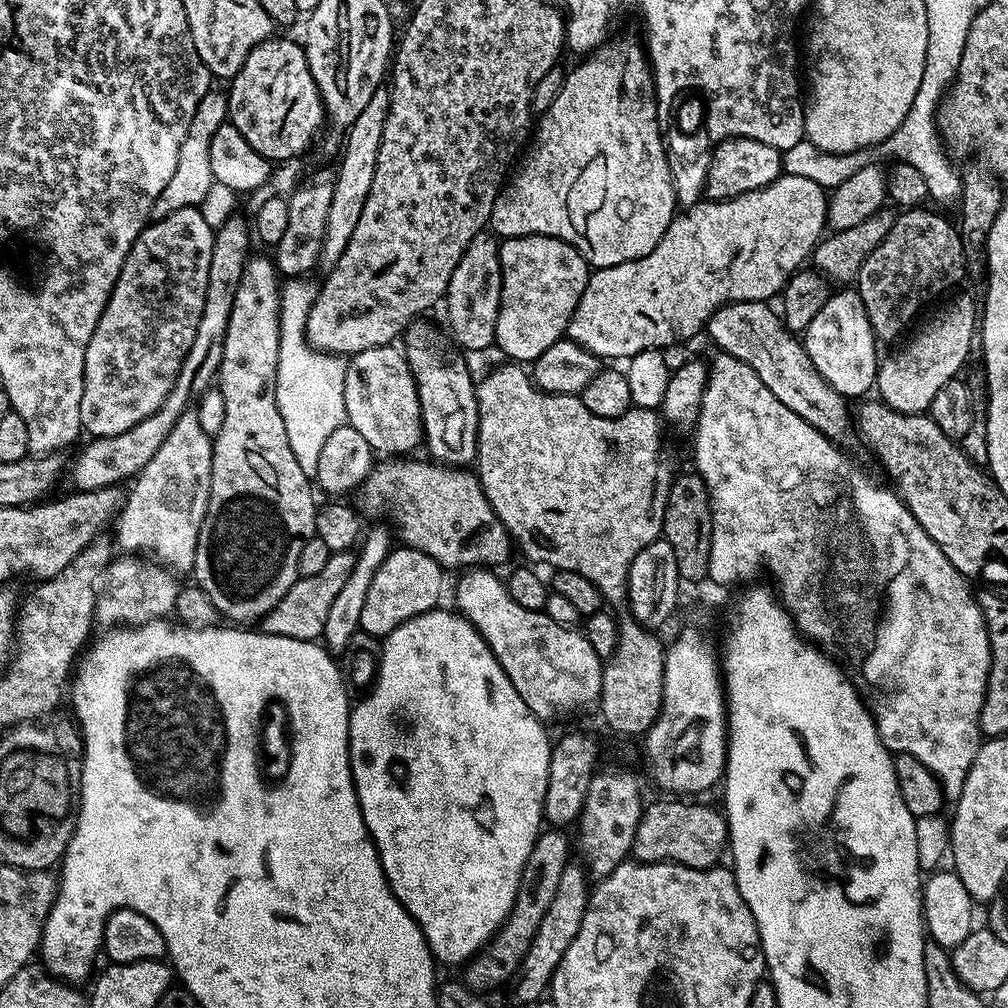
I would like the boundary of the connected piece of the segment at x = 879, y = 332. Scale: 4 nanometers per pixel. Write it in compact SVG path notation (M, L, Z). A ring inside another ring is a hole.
M921 206L901 211L894 226L890 226L890 234L886 234L874 254L862 262L856 275L854 284L866 306L877 341L902 335L927 300L943 297L947 288L954 287L966 276L964 244L957 225L926 209Z

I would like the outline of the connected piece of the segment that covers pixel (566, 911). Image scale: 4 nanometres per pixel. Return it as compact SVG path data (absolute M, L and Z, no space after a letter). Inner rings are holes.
M572 860L565 864L561 881L558 882L558 891L538 925L538 934L534 934L534 942L530 942L530 950L520 964L520 971L514 977L518 1003L535 1005L549 991L558 962L562 962L562 954L570 950L570 942L574 942L578 929L582 926L582 918L586 918L590 895L590 883L588 884L587 879L589 880L587 869L581 863Z

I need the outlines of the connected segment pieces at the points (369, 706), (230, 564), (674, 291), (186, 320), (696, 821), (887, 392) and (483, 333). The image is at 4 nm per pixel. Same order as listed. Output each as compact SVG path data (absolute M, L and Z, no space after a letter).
M440 611L418 614L410 618L410 622L402 622L402 626L398 626L389 636L383 637L378 679L365 695L369 696L348 713L348 757L352 763L352 781L356 787L356 797L360 799L362 818L372 841L376 843L390 890L398 902L402 902L414 922L418 922L422 934L428 939L433 957L441 965L463 966L491 940L516 905L526 858L530 858L530 850L534 850L534 842L542 831L552 744L544 733L545 725L530 711L526 702L522 702L518 690L514 690L510 678L478 630L459 611Z
M253 255L249 259L246 270L242 274L242 282L238 282L238 294L234 294L234 306L230 310L230 322L228 323L228 333L224 339L224 349L222 350L222 362L218 373L218 387L222 398L226 402L226 422L222 422L222 430L212 442L212 477L210 478L210 498L208 499L208 512L204 515L204 525L198 538L198 550L196 551L196 561L192 567L192 572L196 580L195 587L200 588L214 602L217 613L221 617L229 616L229 621L244 622L240 620L263 621L264 616L294 586L294 582L301 577L298 570L298 558L302 558L302 546L311 536L316 535L316 510L318 500L312 497L314 492L313 481L304 473L302 466L294 458L294 450L290 450L290 438L286 438L286 422L278 410L276 401L276 371L278 370L278 350L280 349L280 289L282 287L282 277L276 270L276 265L271 259L264 256Z
M782 174L777 180L770 182L770 186L750 190L746 194L734 197L733 200L705 199L701 203L693 204L691 208L673 216L666 234L662 234L658 246L654 246L654 250L650 250L650 254L646 254L637 260L615 264L609 268L597 268L589 275L586 290L582 290L582 298L568 323L567 339L573 340L575 344L582 346L587 352L601 357L605 361L620 362L616 360L622 359L621 361L623 361L625 358L631 358L634 354L638 354L647 348L668 350L671 344L676 344L679 340L688 340L691 336L698 335L699 332L701 335L705 331L710 317L722 306L734 302L750 302L751 300L771 301L773 299L771 296L775 292L776 295L783 293L784 285L788 283L788 279L795 272L801 271L803 264L800 263L811 257L816 245L825 235L828 223L828 198L829 193L822 186L818 186L818 182L810 182L810 178L798 178L797 176Z
M199 207L174 210L174 214L153 219L148 227L142 229L140 232L140 236L134 242L130 254L124 259L124 265L118 274L116 285L112 288L110 298L103 301L104 309L102 310L102 318L98 318L98 326L90 338L90 346L86 346L80 427L85 433L89 432L87 434L89 437L95 438L97 436L122 434L126 430L138 426L138 422L150 418L150 414L157 412L162 406L162 402L166 402L166 398L178 378L182 362L194 342L194 334L198 330L198 322L202 318L202 306L206 298L206 282L210 274L210 254L212 253L213 239L214 229L206 224L206 219L203 218Z
M660 798L664 800L660 800L657 804L649 803L643 814L640 816L640 821L638 822L638 830L634 834L634 842L632 843L631 855L635 857L635 859L639 860L642 864L685 864L686 866L690 866L691 868L715 868L717 865L721 863L720 855L725 855L726 849L729 847L728 843L728 822L727 819L721 811L719 807L711 808L708 804L683 804L683 799L680 798Z
M968 296L945 299L940 309L924 324L924 329L901 352L879 361L875 391L879 399L899 412L924 414L934 402L934 394L946 386L946 382L961 375L960 367L972 352L972 340L978 336L978 304Z
M491 231L479 232L470 238L470 246L466 246L458 266L454 266L454 274L450 274L442 308L448 311L448 328L456 339L455 347L465 348L460 349L465 353L484 352L496 343L498 310L502 298L500 246L501 241Z

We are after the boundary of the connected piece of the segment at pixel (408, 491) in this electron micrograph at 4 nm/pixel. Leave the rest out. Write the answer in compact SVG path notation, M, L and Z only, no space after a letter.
M384 458L373 467L363 484L358 489L361 513L369 512L372 516L380 516L389 512L396 523L395 531L401 545L422 550L422 554L430 554L445 569L460 568L471 570L477 566L496 566L508 556L510 537L506 526L500 521L500 516L494 514L490 502L480 485L480 477L475 471L465 470L460 466L437 464L416 458Z

